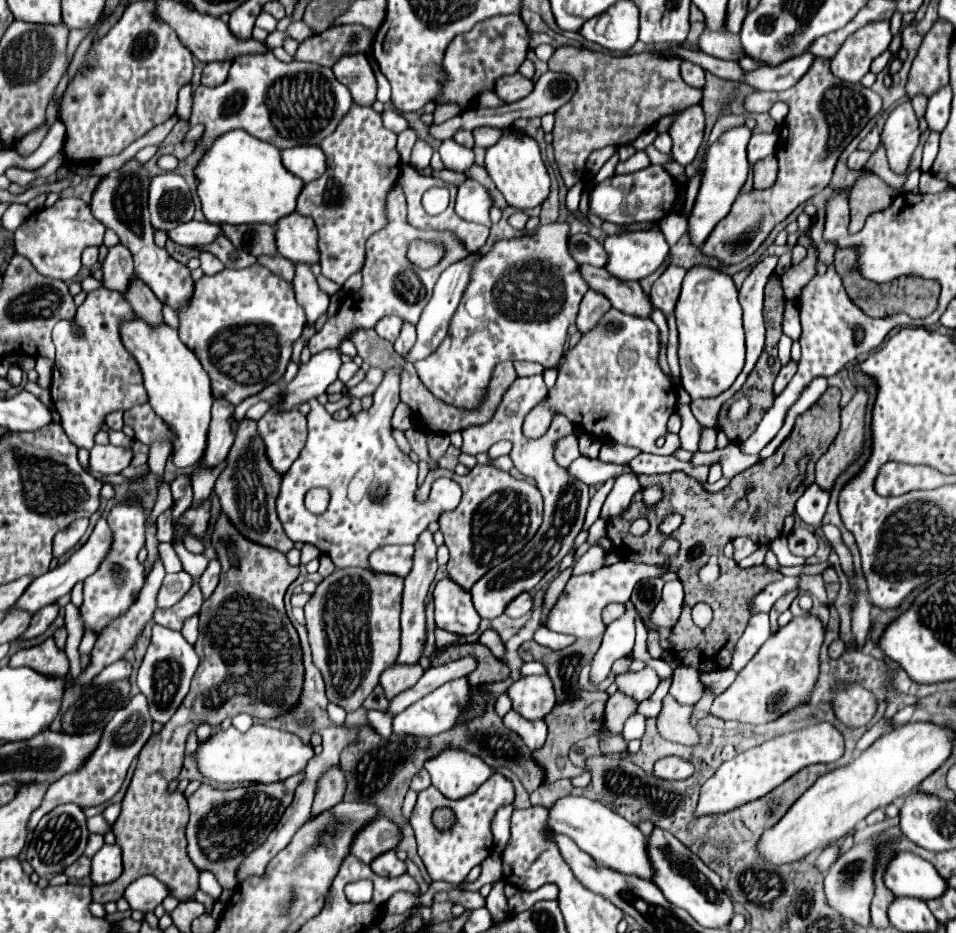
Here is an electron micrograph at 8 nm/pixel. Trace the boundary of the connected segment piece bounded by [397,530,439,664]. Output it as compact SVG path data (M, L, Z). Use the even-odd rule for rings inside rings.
M425 530L417 544L415 544L415 554L413 554L413 568L411 572L405 576L405 588L403 588L403 612L401 612L401 652L397 662L401 664L413 664L419 660L421 652L423 652L423 644L425 644L425 608L423 608L423 600L427 596L427 590L435 578L437 572L437 558L435 558L437 546L433 542L433 534L429 530Z

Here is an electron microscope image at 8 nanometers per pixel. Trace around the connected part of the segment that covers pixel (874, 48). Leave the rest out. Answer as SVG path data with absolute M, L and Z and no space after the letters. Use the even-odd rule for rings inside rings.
M889 22L867 24L843 42L839 54L831 58L831 72L847 82L859 82L869 72L871 60L887 50L891 38Z

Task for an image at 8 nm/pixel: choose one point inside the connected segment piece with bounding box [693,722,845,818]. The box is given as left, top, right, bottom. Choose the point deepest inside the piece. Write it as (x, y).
(752, 774)

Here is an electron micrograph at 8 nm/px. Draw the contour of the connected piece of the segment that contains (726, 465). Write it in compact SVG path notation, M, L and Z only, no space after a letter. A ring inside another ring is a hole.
M730 443L722 449L716 449L711 452L697 450L691 459L692 465L697 466L698 463L703 464L703 457L710 457L710 462L719 463L722 467L723 477L729 479L732 479L760 460L758 455L743 454L739 445L734 443Z

